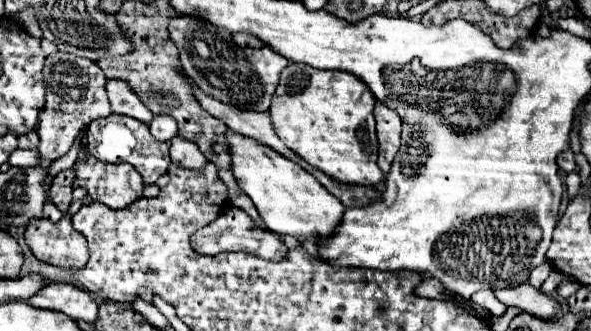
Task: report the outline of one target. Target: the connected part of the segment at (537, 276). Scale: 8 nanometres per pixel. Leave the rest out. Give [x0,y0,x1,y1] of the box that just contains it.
[529,262,553,288]

